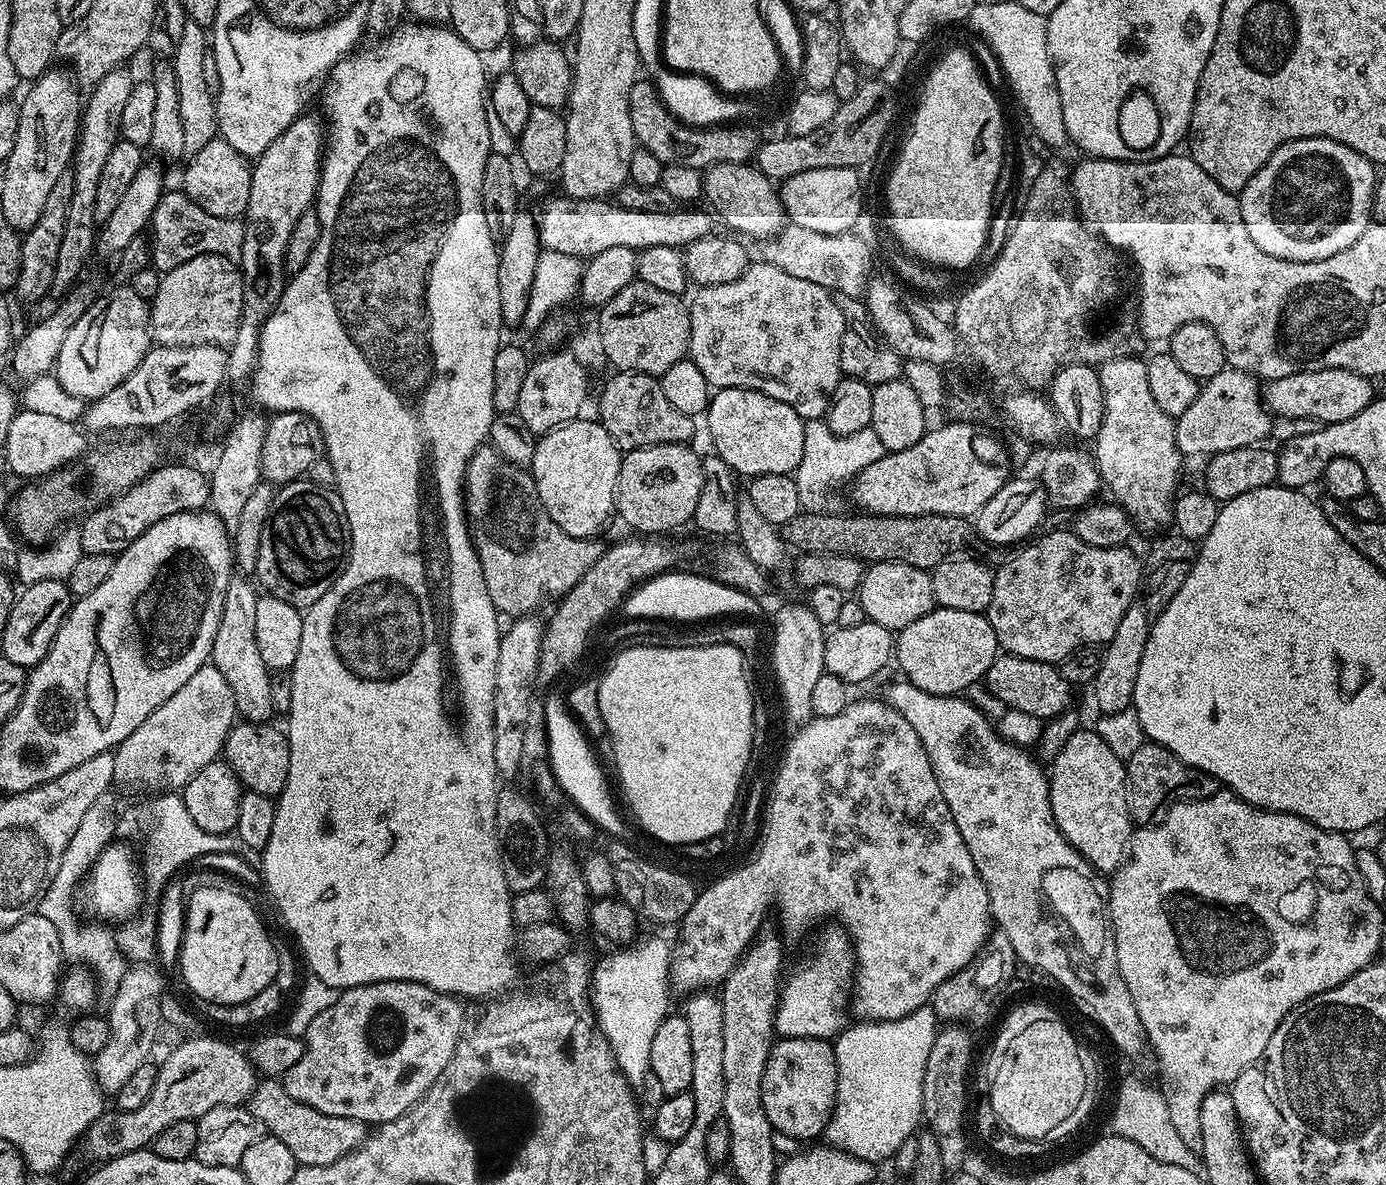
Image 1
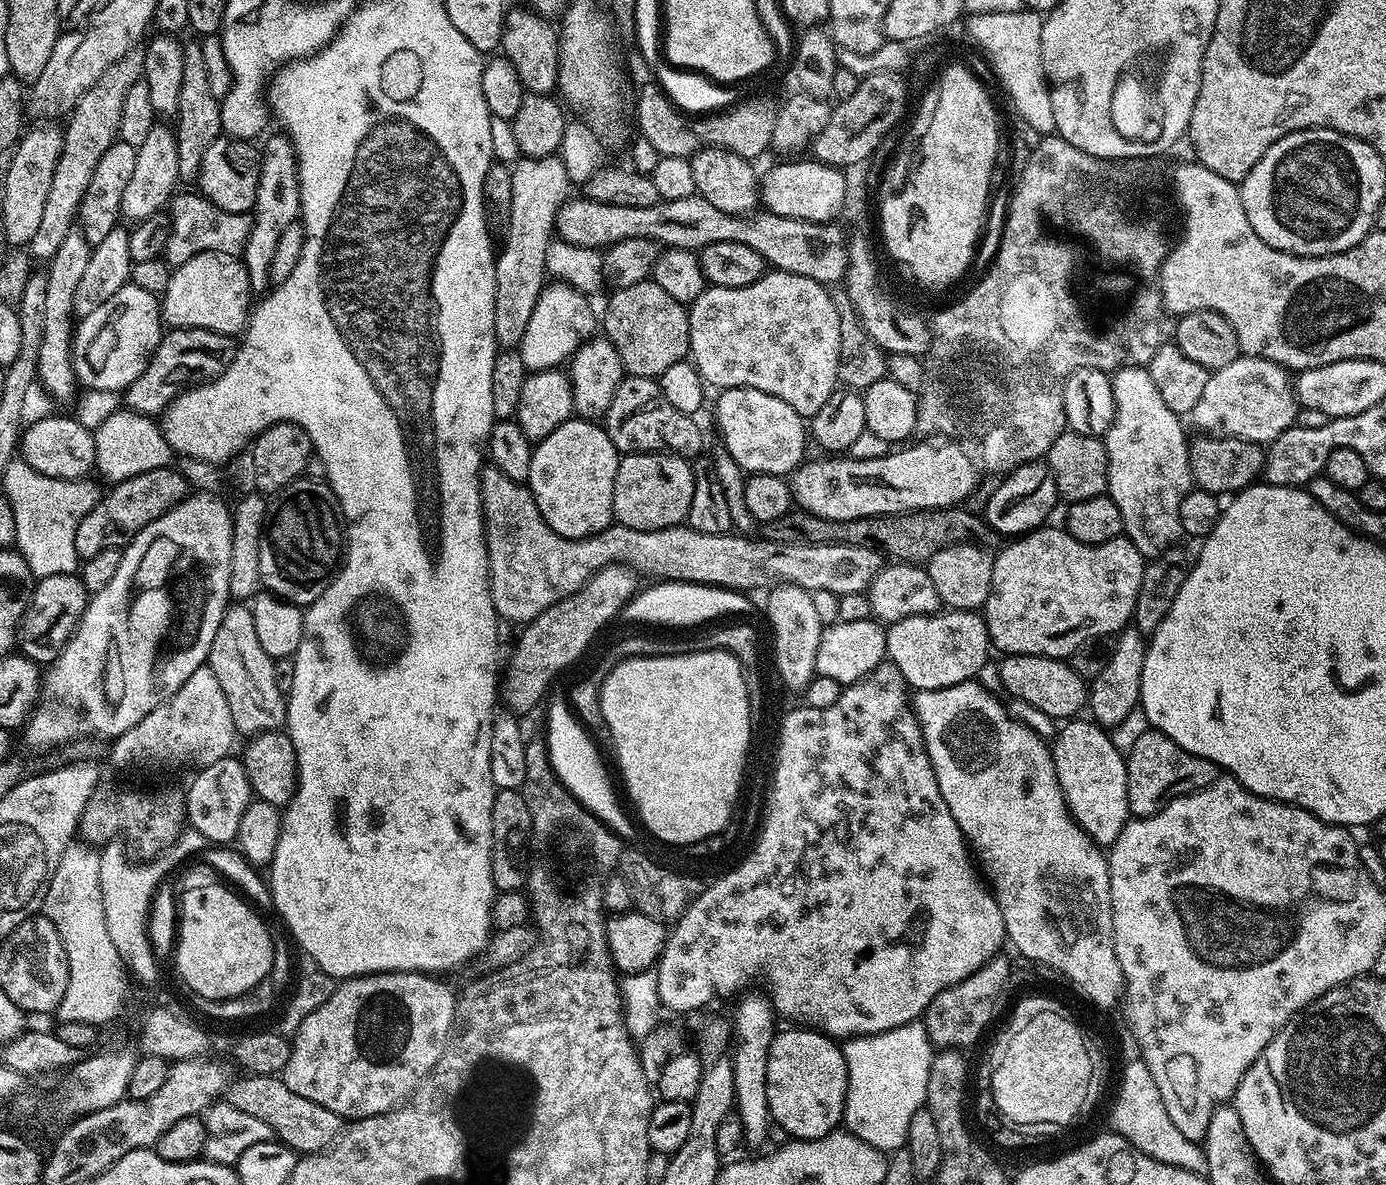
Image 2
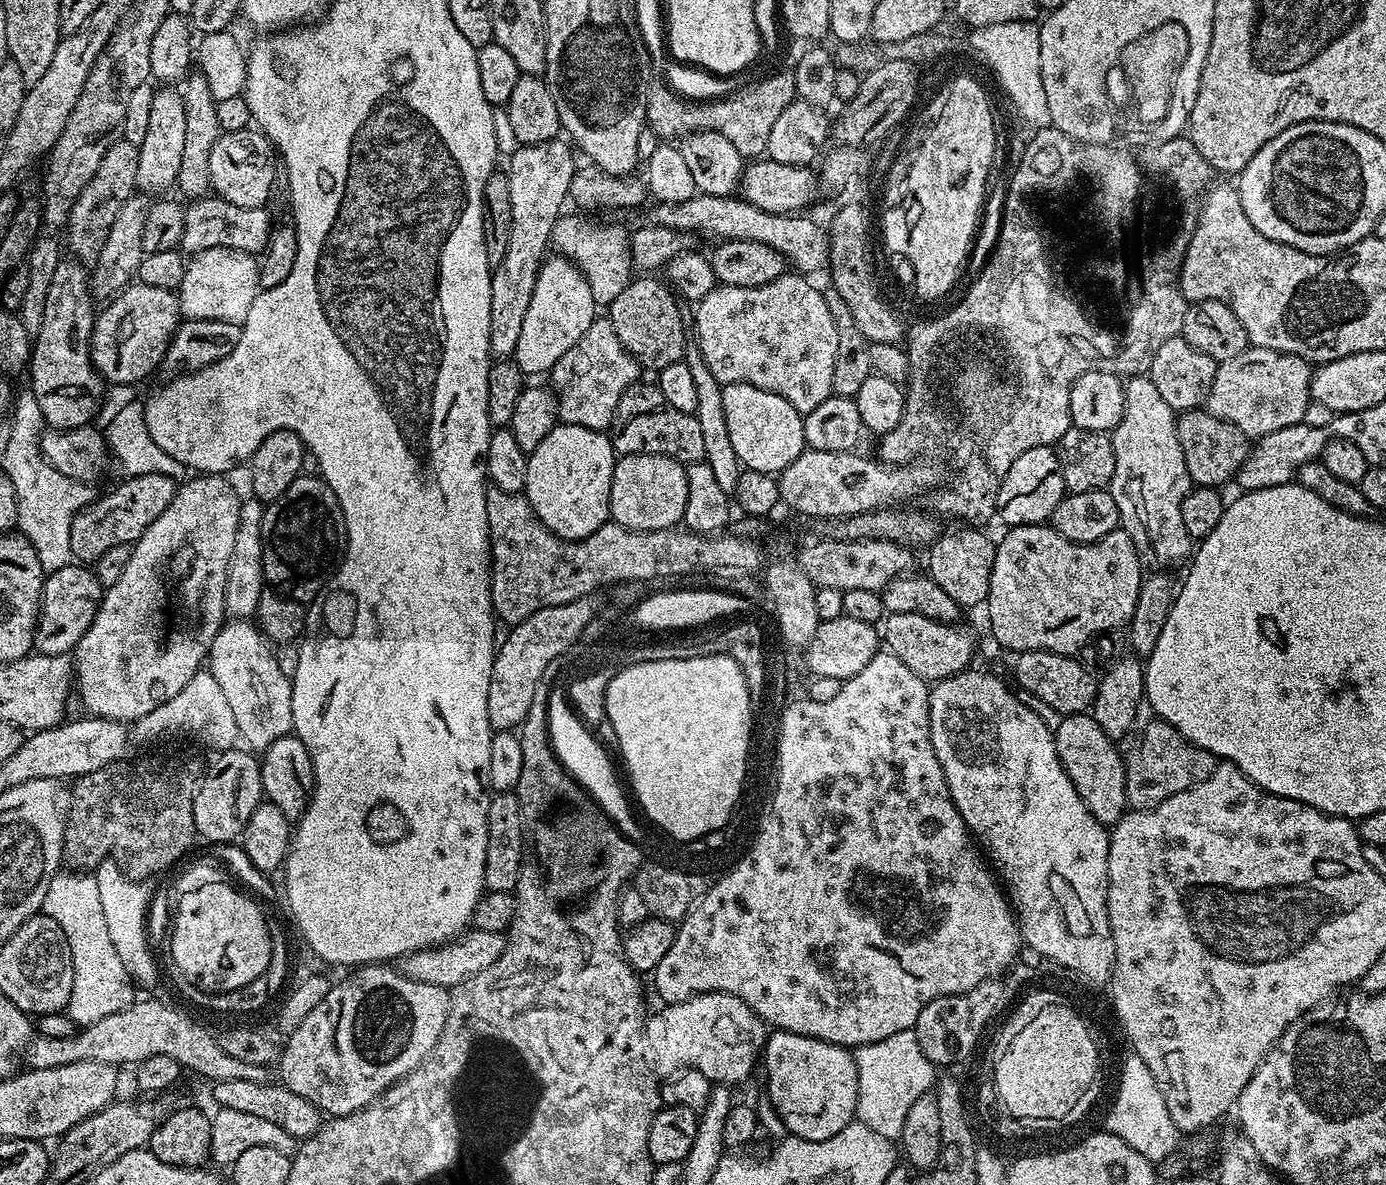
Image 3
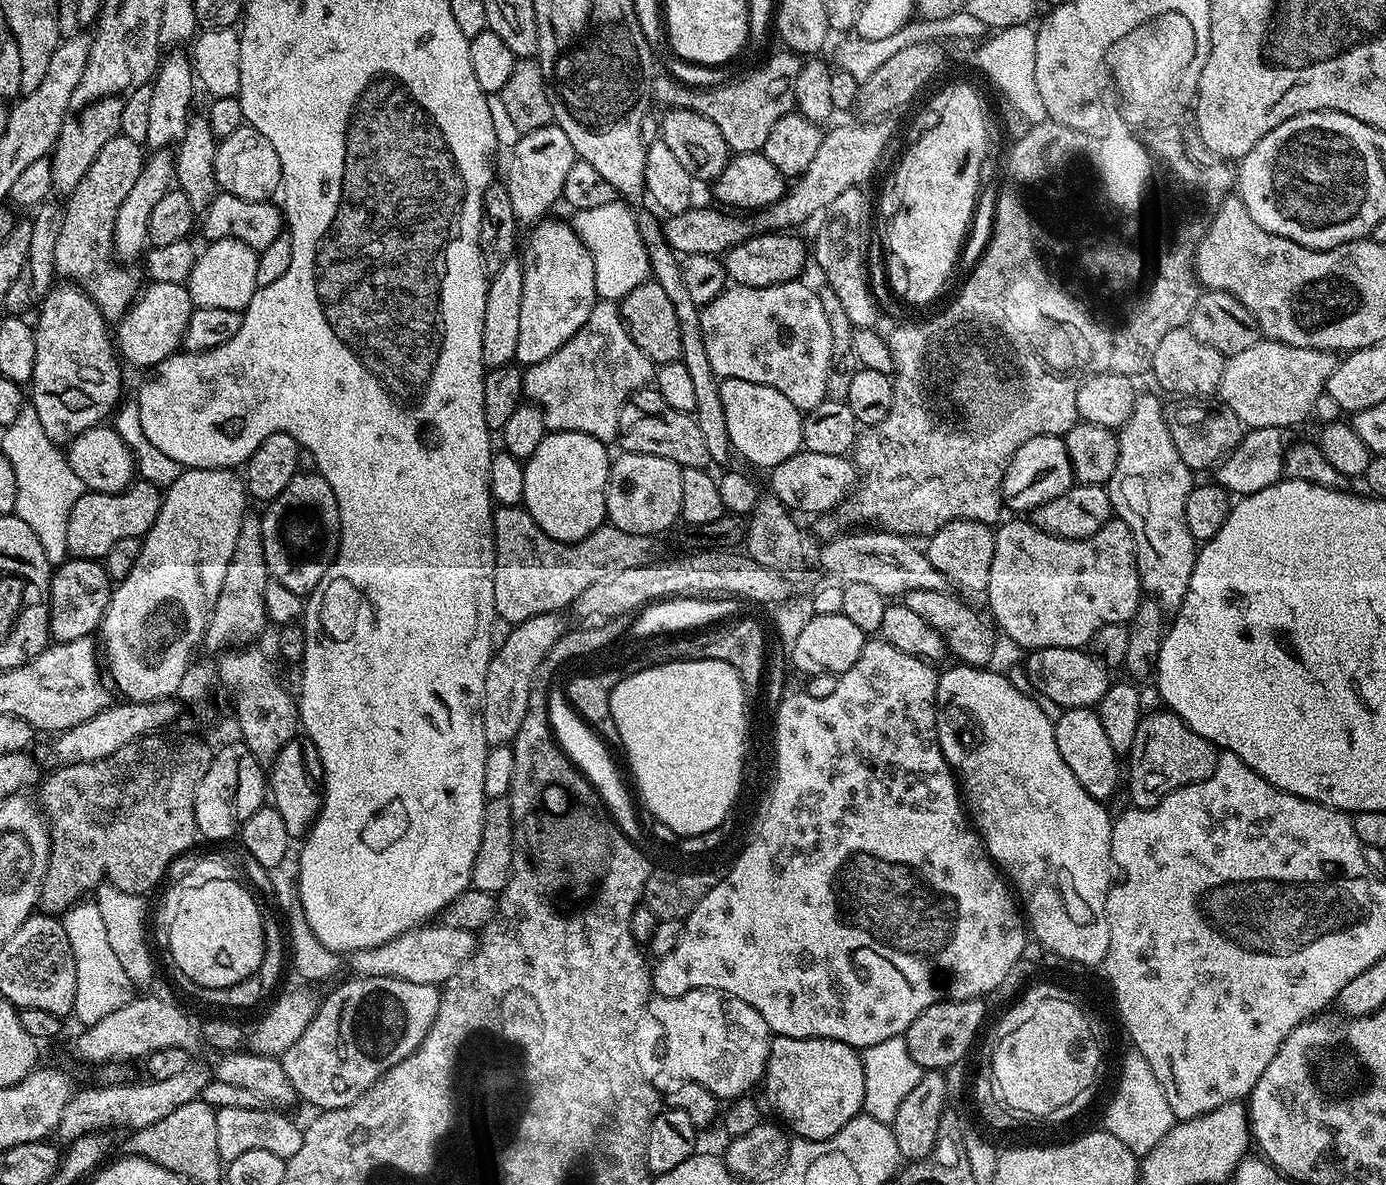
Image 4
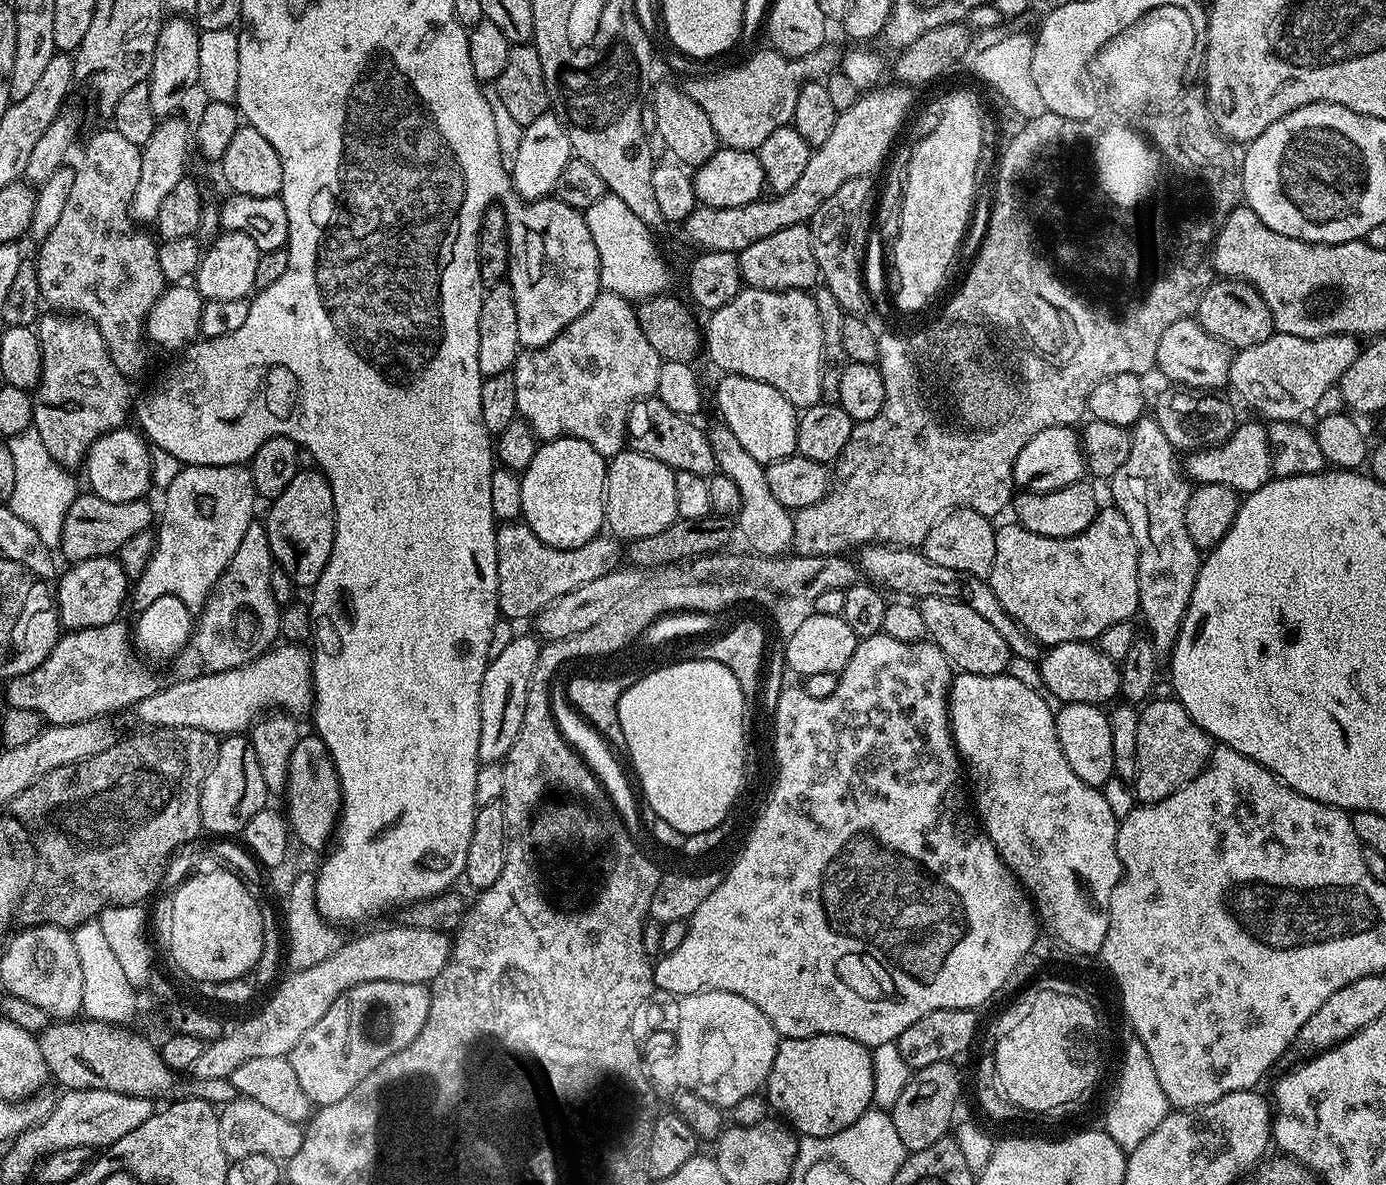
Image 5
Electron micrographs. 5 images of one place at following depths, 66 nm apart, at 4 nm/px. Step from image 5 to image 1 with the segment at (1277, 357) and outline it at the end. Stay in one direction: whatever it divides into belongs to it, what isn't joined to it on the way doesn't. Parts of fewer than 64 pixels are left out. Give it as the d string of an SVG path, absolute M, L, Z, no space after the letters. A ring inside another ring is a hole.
M1225 367L1214 378L1203 381L1198 398L1190 402L1190 410L1175 417L1176 445L1185 457L1211 458L1219 452L1267 441L1264 439L1272 432L1272 420L1273 413L1262 399L1261 381L1250 372Z

